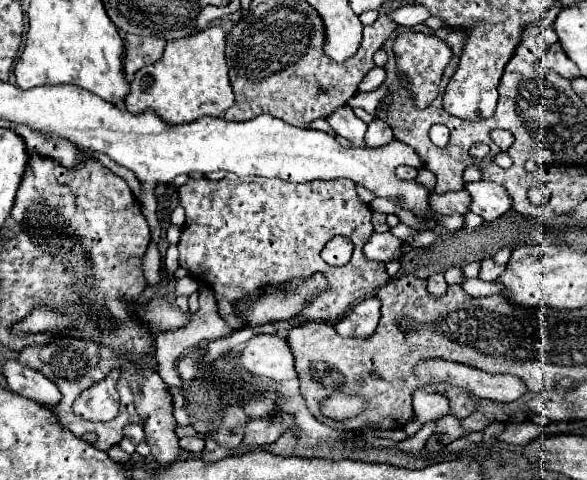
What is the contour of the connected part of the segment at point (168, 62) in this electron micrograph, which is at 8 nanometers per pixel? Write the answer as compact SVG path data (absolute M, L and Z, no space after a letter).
M219 27L203 29L191 37L169 41L161 59L135 73L131 81L131 93L125 99L125 109L133 115L147 109L169 125L183 125L205 115L223 117L235 101L225 61L225 33Z

